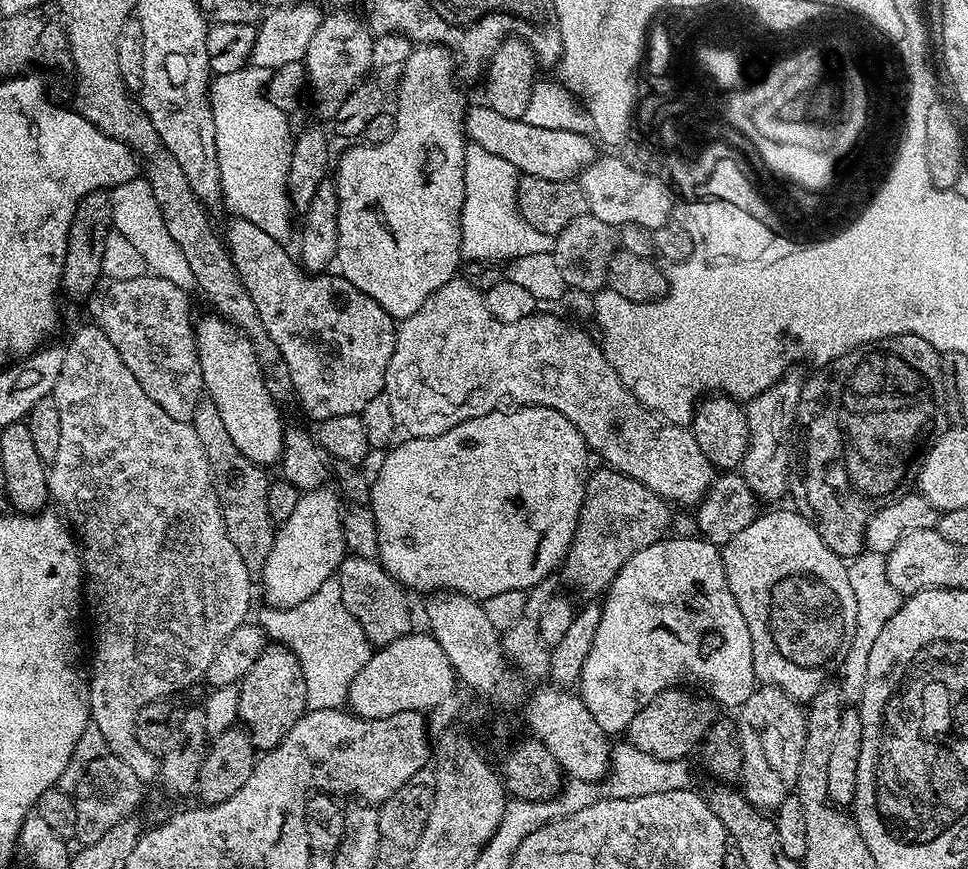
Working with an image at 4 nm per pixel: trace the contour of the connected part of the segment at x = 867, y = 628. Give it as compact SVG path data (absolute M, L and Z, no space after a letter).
M867 550L860 553L848 564L848 577L850 587L854 590L854 602L858 606L856 629L854 630L854 642L850 642L850 650L846 654L842 671L838 677L840 694L845 701L859 701L866 686L866 670L870 666L870 649L874 647L874 641L878 634L882 634L882 626L895 612L900 609L902 594L890 586L886 578L885 557L878 552Z

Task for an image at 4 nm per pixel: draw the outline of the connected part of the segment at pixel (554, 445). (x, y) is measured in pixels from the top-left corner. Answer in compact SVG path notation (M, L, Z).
M516 406L511 410L497 410L487 412L485 416L470 418L437 436L418 436L405 441L405 444L397 443L387 453L389 456L381 462L376 478L374 476L371 481L370 503L377 522L379 562L405 589L413 593L424 592L423 594L447 590L483 602L494 594L502 594L502 590L533 588L539 580L549 579L553 575L552 571L561 567L564 557L568 555L568 547L584 501L584 487L590 475L590 449L582 434L578 434L578 430L562 414L558 414L558 410L550 410L546 406Z

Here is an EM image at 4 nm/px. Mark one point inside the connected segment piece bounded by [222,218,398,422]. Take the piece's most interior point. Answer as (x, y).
(337, 342)

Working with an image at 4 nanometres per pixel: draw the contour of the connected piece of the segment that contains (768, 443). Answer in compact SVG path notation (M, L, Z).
M795 374L783 376L774 386L762 390L753 400L747 401L746 411L748 413L748 429L750 438L748 439L748 449L746 458L742 465L742 475L750 490L756 496L757 501L776 500L780 495L788 492L788 473L790 471L790 456L788 460L788 435L793 435L794 421L796 419L796 403L800 401L800 389L802 387L801 377Z

